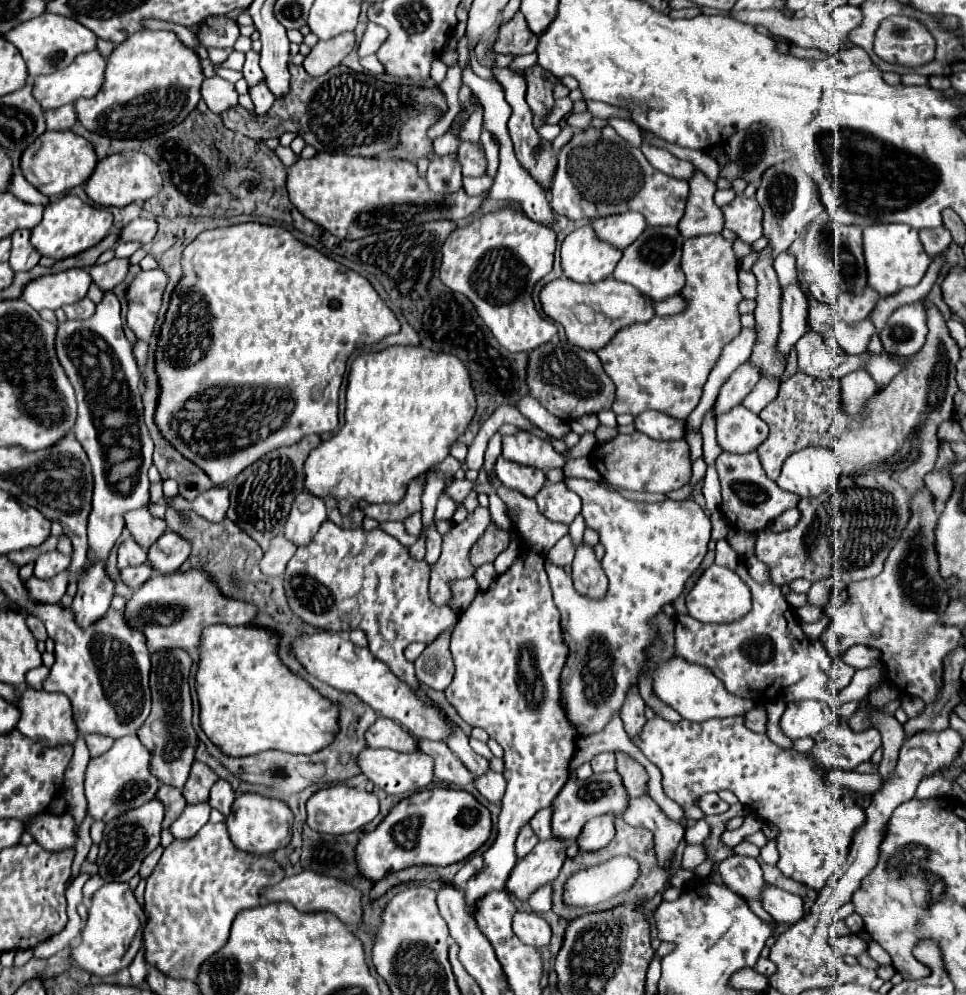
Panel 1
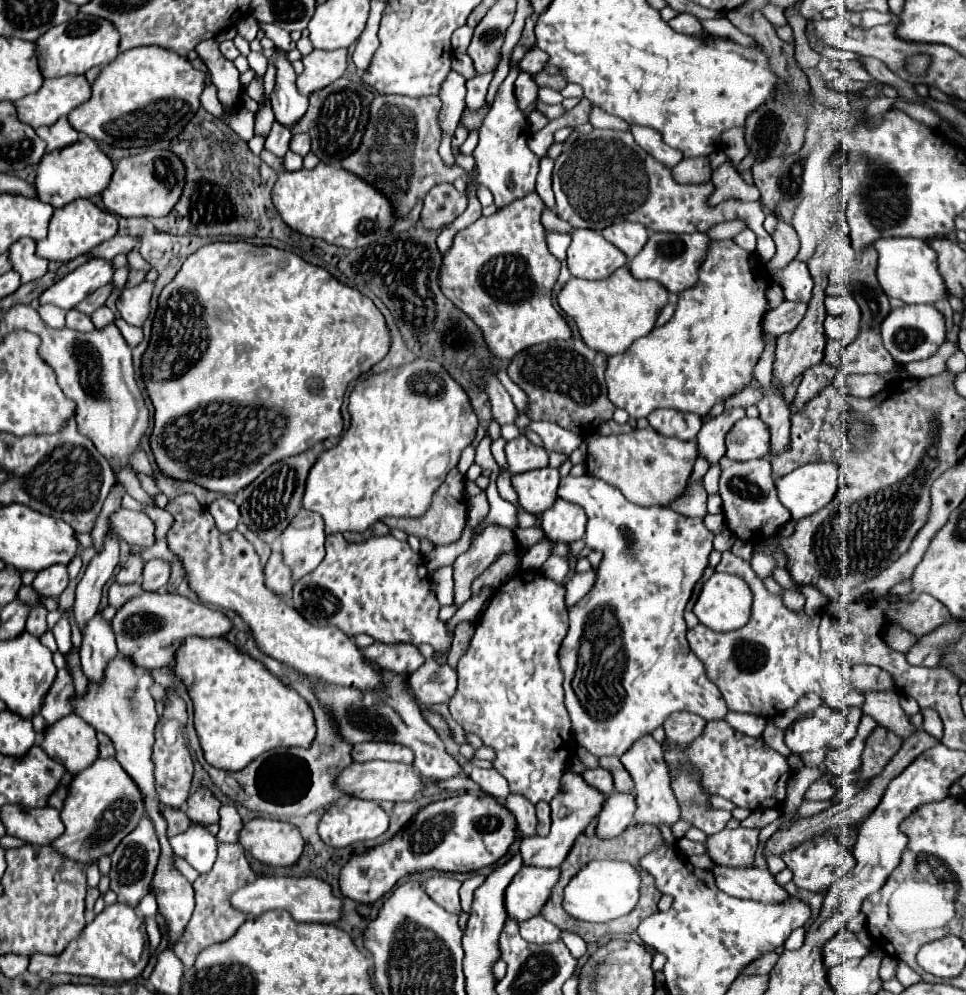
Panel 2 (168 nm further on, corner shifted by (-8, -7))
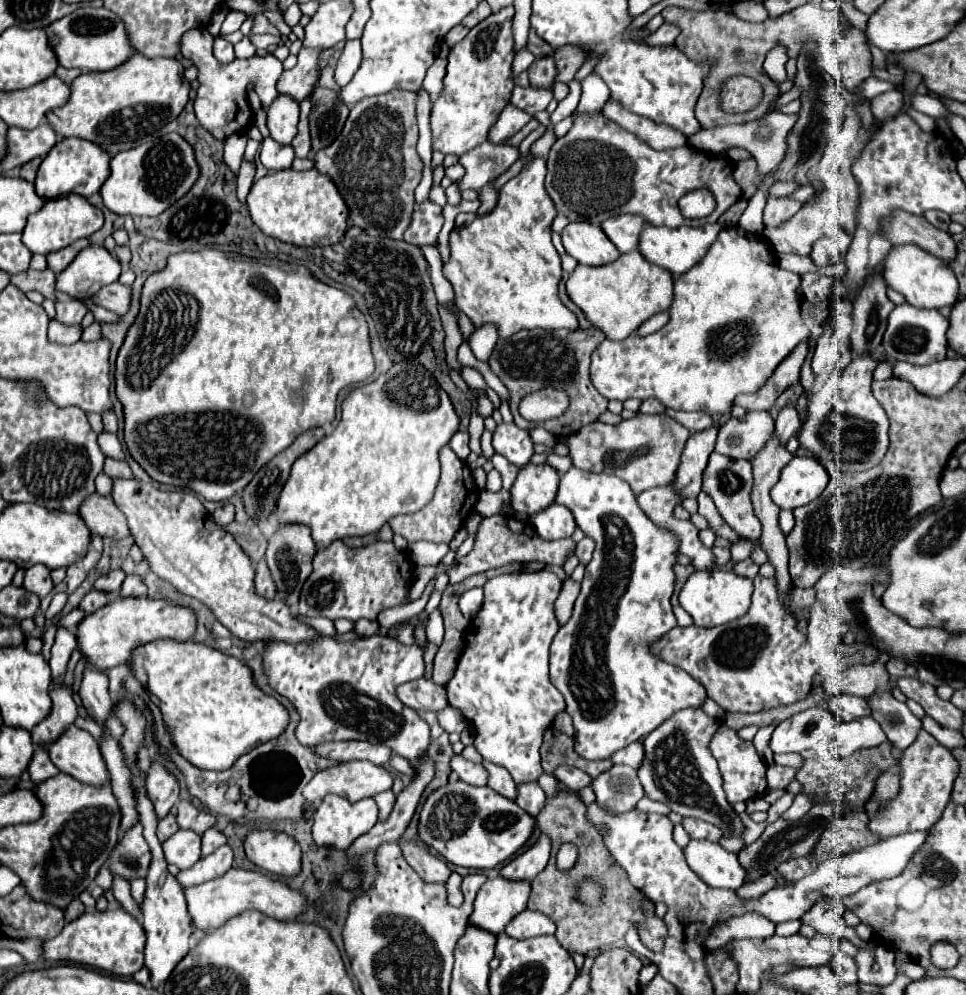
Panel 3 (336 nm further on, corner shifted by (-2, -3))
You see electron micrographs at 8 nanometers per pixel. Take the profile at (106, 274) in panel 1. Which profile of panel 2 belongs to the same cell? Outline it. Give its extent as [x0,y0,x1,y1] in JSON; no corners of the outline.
[76,284,112,316]

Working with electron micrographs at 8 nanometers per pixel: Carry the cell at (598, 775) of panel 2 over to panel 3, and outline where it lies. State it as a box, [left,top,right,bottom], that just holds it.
[554,766,592,792]

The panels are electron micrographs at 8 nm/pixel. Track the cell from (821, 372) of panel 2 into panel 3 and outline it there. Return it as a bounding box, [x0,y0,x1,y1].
[776,402,800,444]

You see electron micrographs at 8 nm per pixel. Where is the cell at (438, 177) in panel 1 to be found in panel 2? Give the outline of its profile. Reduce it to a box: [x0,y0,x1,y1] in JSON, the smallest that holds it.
[420,184,468,230]

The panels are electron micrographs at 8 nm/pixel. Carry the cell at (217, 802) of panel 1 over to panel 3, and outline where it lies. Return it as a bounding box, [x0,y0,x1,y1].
[202,826,226,856]

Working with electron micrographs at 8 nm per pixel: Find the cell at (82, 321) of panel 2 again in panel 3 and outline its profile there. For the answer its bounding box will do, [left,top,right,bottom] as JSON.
[48,320,82,344]

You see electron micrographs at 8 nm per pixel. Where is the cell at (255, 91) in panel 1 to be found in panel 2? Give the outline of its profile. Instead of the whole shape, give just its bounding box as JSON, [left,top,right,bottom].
[264,122,292,156]

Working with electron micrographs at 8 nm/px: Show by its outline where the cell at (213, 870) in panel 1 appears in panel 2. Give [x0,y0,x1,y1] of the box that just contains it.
[174,842,256,968]

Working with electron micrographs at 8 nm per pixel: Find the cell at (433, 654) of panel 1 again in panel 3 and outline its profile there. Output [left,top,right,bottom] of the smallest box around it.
[396,678,448,712]

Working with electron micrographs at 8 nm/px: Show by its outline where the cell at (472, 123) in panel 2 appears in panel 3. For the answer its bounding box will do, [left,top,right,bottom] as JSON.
[430,6,514,156]

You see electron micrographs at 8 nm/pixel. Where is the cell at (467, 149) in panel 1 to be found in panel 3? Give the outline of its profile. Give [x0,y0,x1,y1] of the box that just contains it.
[314,90,422,238]

